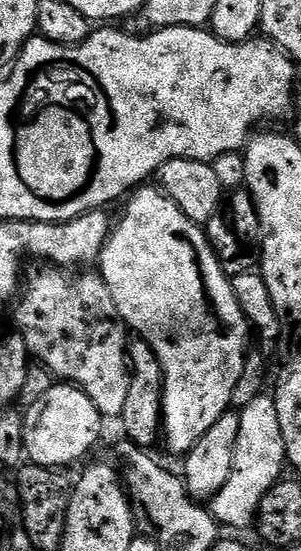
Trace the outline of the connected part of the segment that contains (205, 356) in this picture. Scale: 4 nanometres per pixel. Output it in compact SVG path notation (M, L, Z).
M143 185L137 188L125 200L125 203L126 212L123 213L122 220L119 223L117 220L113 224L110 237L106 241L106 246L102 249L100 274L106 283L106 287L112 293L112 301L114 302L115 309L118 311L119 319L126 324L127 328L135 336L140 337L144 341L148 341L148 345L152 345L152 349L160 361L164 380L162 389L161 434L164 436L164 443L166 439L167 449L172 454L182 457L185 456L187 451L191 451L194 448L196 441L200 441L200 437L204 437L204 433L208 433L208 429L212 429L212 425L216 425L216 421L220 421L220 417L225 411L231 410L232 393L236 389L236 381L240 381L240 377L244 373L244 365L246 364L246 356L248 354L248 348L246 346L250 343L252 328L250 322L246 320L244 313L240 309L240 301L236 301L236 293L230 284L231 276L224 273L220 261L210 247L210 242L206 239L205 230L199 224L193 223L188 217L184 217L184 213L179 207L163 191L154 185Z

